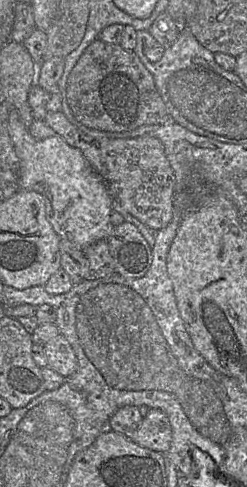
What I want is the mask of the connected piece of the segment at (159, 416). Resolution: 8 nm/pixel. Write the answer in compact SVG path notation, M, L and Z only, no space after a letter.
M144 409L143 419L131 440L141 447L164 454L170 447L172 429L167 415L160 409Z

